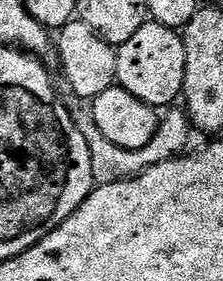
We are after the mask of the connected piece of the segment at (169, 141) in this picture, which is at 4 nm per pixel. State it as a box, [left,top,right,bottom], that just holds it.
[64,92,192,186]

